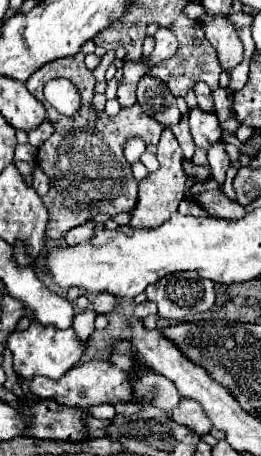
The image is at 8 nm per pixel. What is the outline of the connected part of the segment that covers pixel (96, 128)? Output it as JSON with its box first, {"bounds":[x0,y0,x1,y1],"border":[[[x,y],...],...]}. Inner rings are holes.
{"bounds":[25,53,163,241],"border":[[[77,53],[73,57],[57,59],[35,71],[25,83],[27,89],[45,105],[47,119],[53,123],[55,133],[39,147],[37,165],[49,175],[51,189],[43,197],[43,203],[49,211],[47,237],[57,241],[65,233],[81,223],[85,223],[93,213],[107,213],[115,217],[117,213],[133,211],[137,205],[137,181],[131,173],[131,163],[123,155],[123,143],[129,137],[141,137],[145,143],[159,143],[163,127],[141,111],[141,105],[135,103],[127,109],[121,109],[115,117],[109,117],[105,111],[95,113],[91,99],[95,95],[95,77],[85,67],[85,55]],[[65,77],[81,91],[83,107],[77,117],[61,115],[53,105],[43,97],[43,87],[47,81]]]}

